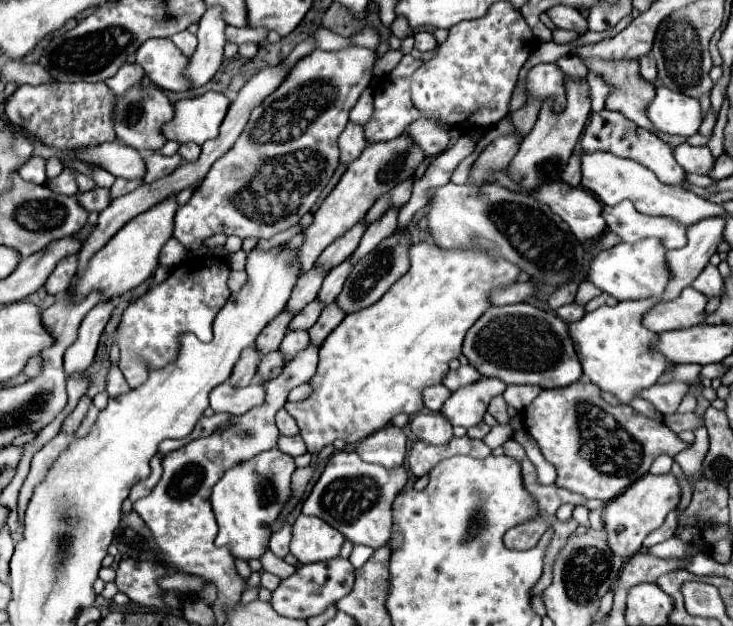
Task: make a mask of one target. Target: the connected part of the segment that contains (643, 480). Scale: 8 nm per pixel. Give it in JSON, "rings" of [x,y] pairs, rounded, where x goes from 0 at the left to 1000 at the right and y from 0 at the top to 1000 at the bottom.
{"rings":[[[879,759],[870,768],[865,768],[849,791],[835,797],[827,813],[824,813],[824,835],[827,835],[827,851],[829,851],[829,871],[838,883],[846,883],[846,890],[859,890],[865,887],[873,874],[876,864],[884,851],[898,845],[909,823],[920,816],[928,804],[928,768],[917,759]]]}

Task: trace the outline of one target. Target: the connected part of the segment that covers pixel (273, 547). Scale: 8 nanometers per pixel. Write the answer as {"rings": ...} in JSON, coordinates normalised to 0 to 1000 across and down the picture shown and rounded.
{"rings":[[[387,829],[385,842],[377,851],[371,851],[371,858],[368,858],[368,880],[379,890],[387,890],[393,883],[396,861],[398,861],[398,839],[393,835],[393,829]]]}

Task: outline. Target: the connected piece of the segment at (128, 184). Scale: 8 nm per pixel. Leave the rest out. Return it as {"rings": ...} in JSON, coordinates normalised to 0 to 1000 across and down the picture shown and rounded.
{"rings":[[[158,286],[156,289],[156,296],[150,299],[150,308],[153,308],[153,318],[156,315],[164,315],[164,312],[172,312],[172,308],[177,308],[177,305],[183,305],[183,302],[188,302],[194,296],[194,289],[188,289],[188,286]]]}

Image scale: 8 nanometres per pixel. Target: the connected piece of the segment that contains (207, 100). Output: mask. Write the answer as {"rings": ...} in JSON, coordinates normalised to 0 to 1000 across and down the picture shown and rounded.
{"rings":[[[284,145],[273,155],[262,155],[262,158],[248,158],[237,168],[240,181],[237,187],[221,200],[221,216],[229,222],[229,225],[240,225],[240,228],[256,228],[256,225],[265,225],[270,232],[278,232],[284,222],[292,222],[297,216],[297,203],[311,177],[311,168],[314,168],[314,158],[303,149],[292,149],[292,145]]]}

